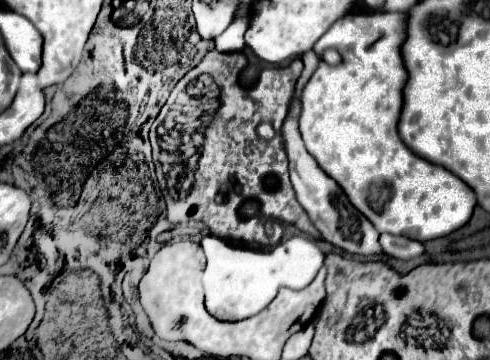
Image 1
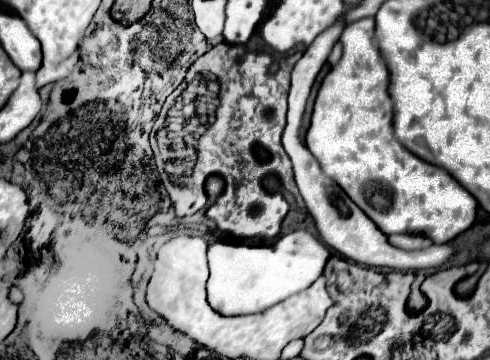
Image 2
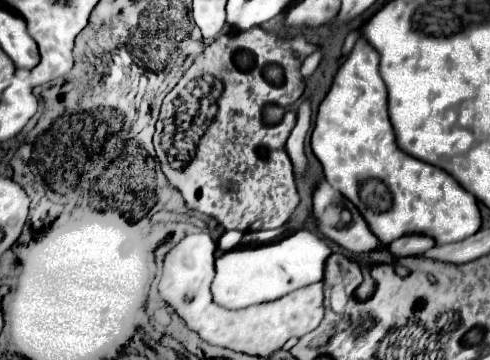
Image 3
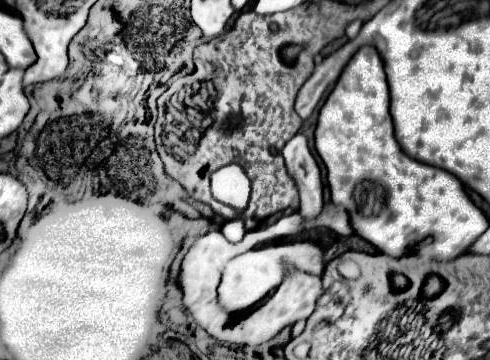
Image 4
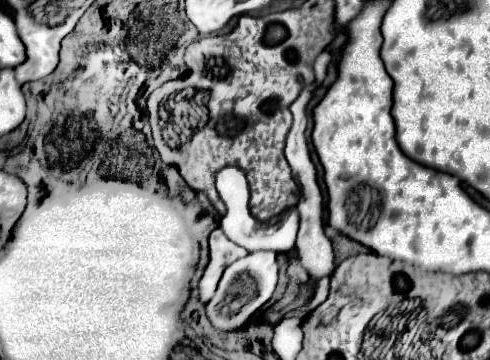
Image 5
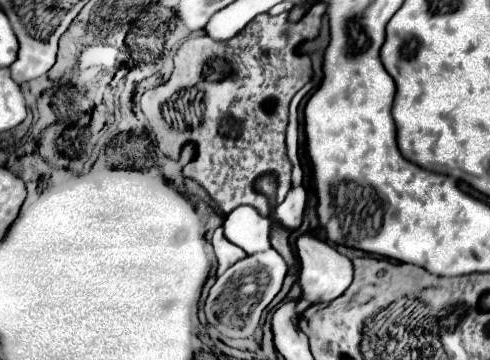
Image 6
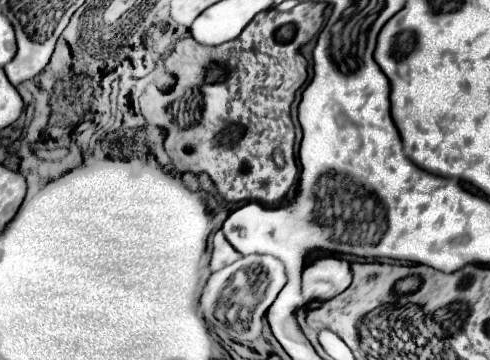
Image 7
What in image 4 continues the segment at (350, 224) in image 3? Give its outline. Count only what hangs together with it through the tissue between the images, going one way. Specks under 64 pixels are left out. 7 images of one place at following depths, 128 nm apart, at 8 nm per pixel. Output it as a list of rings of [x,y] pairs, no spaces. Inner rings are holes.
[[[332,202],[324,206],[324,212],[320,214],[320,220],[314,222],[314,228],[316,226],[328,226],[330,230],[334,230],[340,236],[350,236],[352,234],[352,228],[348,224],[348,214],[346,212],[338,212]]]

